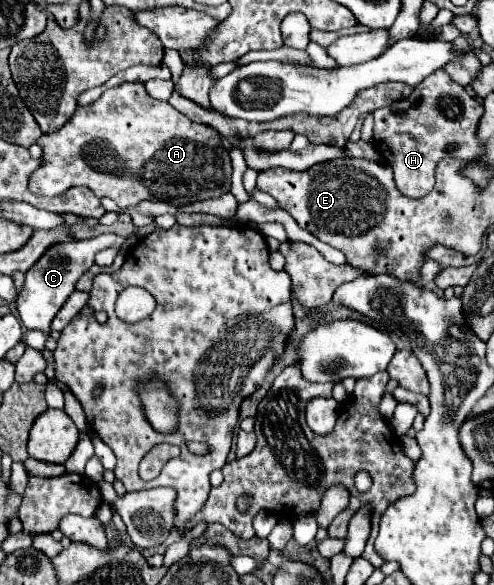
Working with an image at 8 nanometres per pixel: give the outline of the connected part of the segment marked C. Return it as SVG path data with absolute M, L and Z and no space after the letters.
M99 235L93 239L71 241L71 243L53 245L51 249L47 249L47 253L25 273L25 285L17 299L17 313L19 313L23 327L51 335L53 317L59 313L59 309L69 299L69 295L75 291L77 279L93 265L95 253L101 249L107 249L107 247L121 247L121 245L133 247L135 243L131 243L131 241L127 241L127 237L119 237L119 235Z

